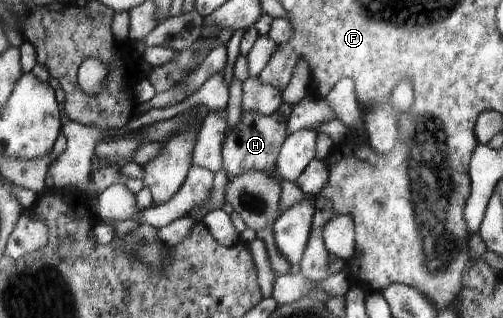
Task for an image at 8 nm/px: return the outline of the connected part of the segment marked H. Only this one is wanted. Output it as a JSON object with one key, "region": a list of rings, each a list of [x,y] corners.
{"region":[[[242,110],[240,119],[226,132],[222,144],[222,168],[229,181],[249,171],[277,171],[280,148],[289,136],[288,118],[289,116],[279,110],[270,115]]]}

